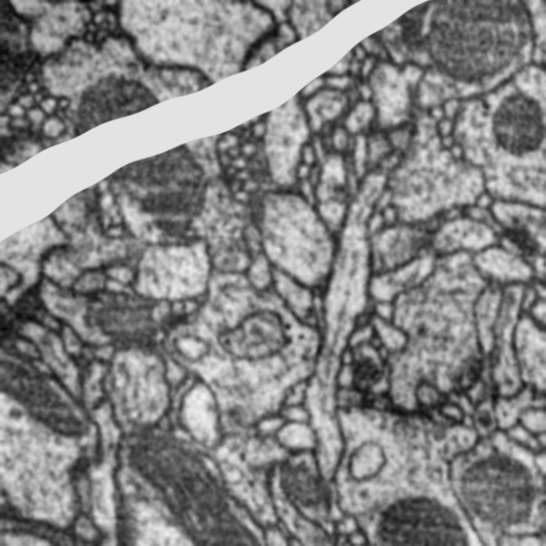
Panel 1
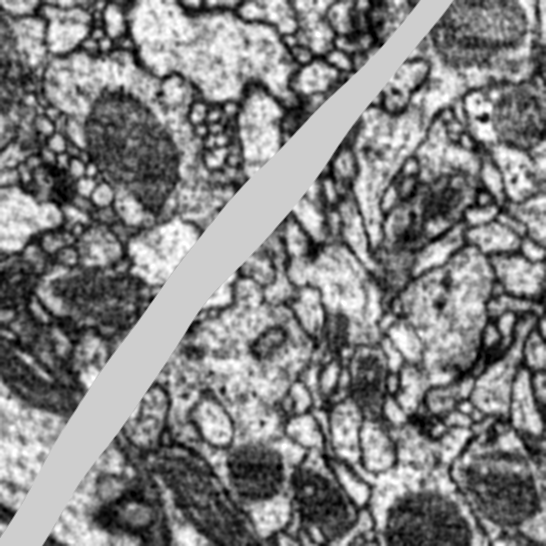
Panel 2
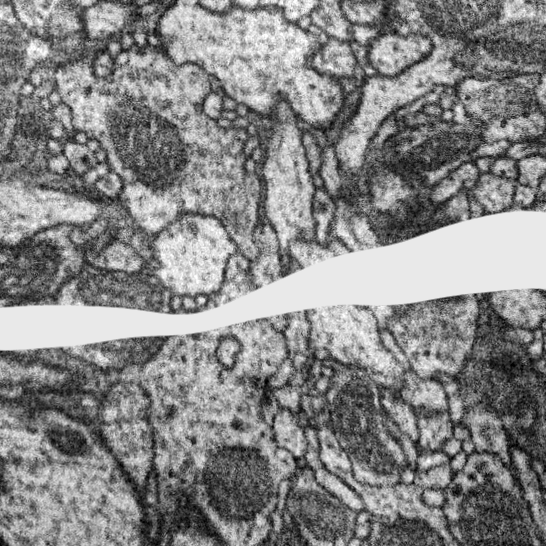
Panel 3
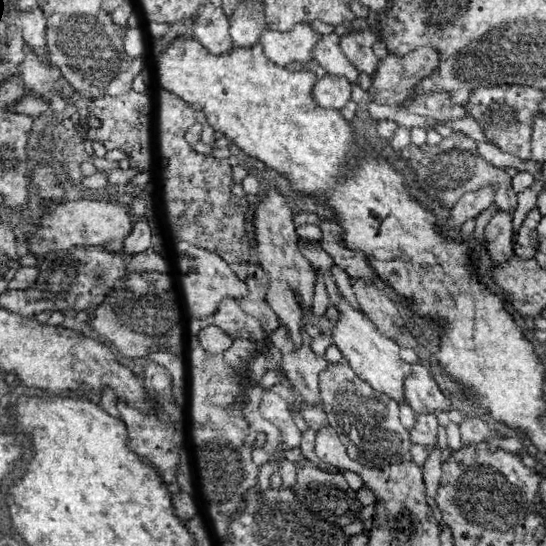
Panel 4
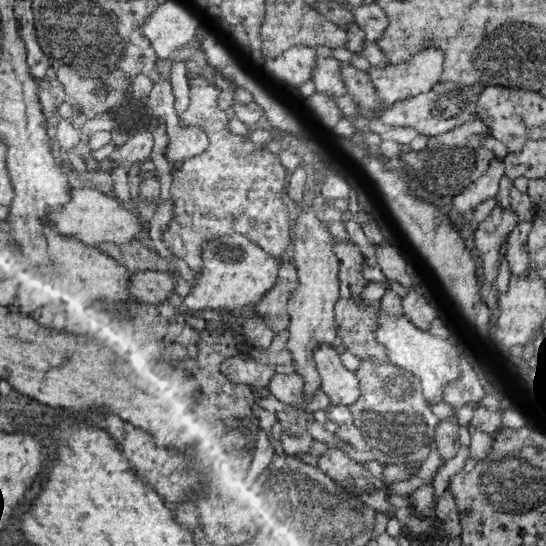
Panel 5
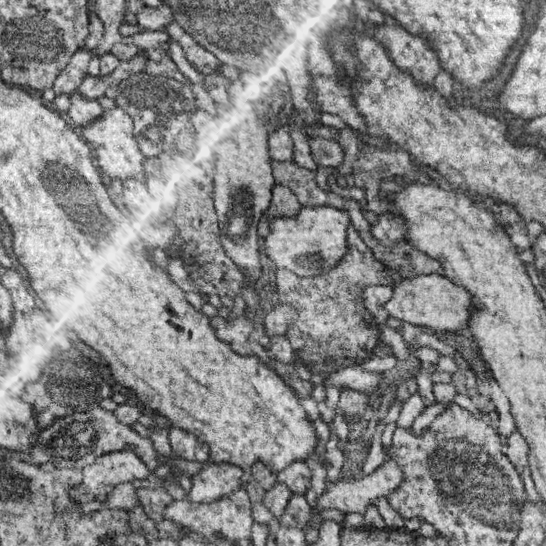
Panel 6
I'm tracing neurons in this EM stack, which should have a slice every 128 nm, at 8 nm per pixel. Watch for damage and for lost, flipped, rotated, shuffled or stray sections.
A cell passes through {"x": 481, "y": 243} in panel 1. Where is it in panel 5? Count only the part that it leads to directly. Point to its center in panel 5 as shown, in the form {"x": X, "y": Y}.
{"x": 490, "y": 234}

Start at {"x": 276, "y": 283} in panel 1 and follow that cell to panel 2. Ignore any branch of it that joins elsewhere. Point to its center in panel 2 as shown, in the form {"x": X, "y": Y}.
{"x": 309, "y": 309}

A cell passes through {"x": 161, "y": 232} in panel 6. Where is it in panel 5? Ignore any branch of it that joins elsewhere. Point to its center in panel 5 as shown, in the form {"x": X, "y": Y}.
{"x": 374, "y": 293}

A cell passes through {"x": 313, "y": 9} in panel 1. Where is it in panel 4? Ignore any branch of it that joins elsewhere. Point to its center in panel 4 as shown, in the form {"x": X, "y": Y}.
{"x": 328, "y": 54}

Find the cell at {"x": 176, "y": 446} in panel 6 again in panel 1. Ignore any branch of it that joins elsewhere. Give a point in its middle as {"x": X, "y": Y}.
{"x": 326, "y": 106}

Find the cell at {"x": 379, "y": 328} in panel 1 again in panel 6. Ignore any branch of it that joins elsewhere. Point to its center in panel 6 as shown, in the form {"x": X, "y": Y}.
{"x": 81, "y": 109}

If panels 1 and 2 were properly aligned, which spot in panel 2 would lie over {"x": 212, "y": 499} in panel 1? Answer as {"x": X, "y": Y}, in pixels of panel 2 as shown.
{"x": 214, "y": 490}

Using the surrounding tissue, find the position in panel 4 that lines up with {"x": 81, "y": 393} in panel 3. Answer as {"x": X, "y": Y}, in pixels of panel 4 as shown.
{"x": 98, "y": 368}

